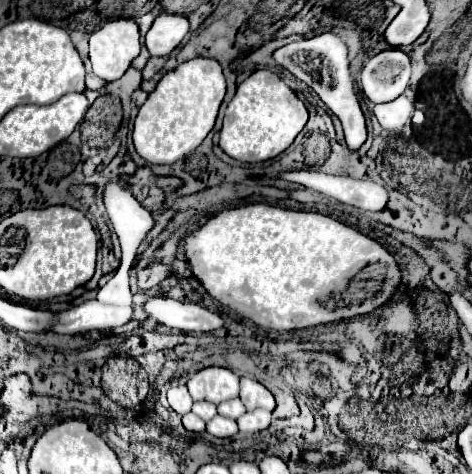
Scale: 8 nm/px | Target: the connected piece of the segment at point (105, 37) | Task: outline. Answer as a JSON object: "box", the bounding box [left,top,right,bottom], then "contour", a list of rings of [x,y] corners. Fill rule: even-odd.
{"box":[90,19,140,81],"contour":[[[116,19],[90,35],[92,69],[104,81],[116,81],[140,55],[140,33],[134,19]]]}

